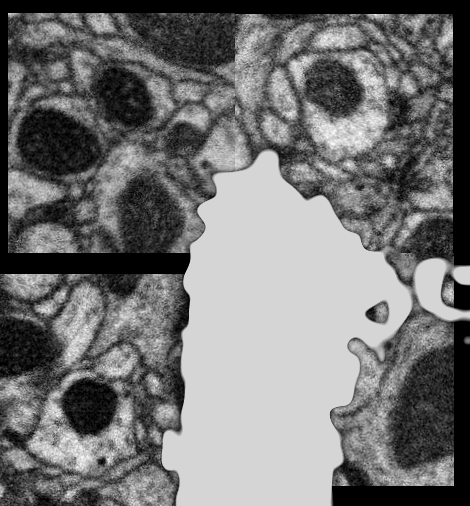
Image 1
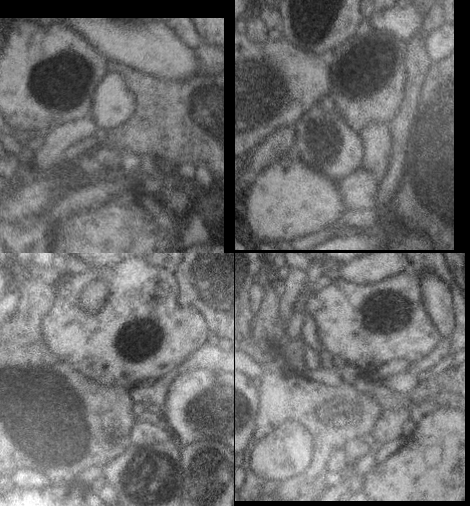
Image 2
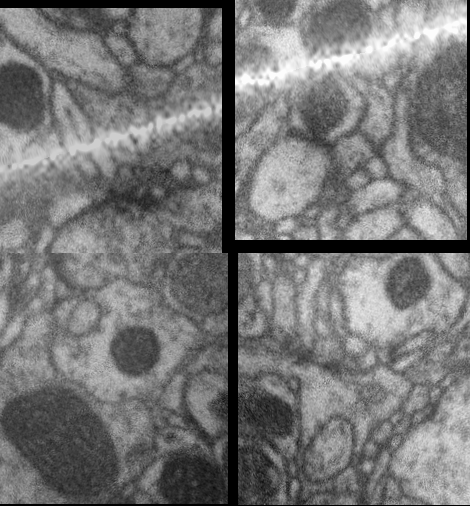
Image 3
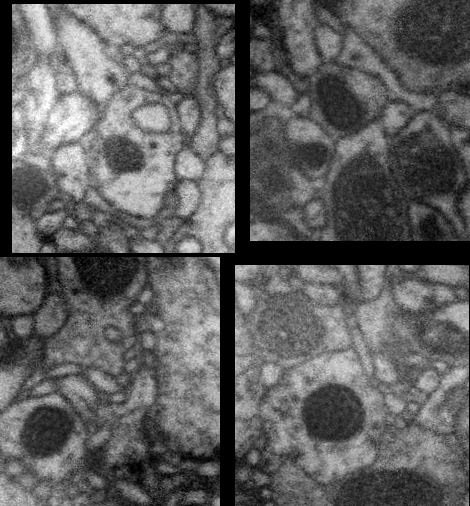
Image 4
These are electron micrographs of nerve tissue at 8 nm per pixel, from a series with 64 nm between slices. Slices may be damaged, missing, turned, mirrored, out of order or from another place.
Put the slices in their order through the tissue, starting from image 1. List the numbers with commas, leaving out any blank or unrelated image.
1, 2, 3, 4

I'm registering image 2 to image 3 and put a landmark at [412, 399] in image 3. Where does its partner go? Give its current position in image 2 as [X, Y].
[386, 424]

